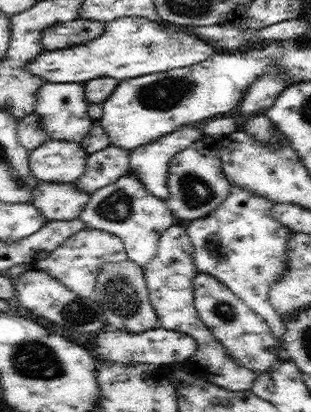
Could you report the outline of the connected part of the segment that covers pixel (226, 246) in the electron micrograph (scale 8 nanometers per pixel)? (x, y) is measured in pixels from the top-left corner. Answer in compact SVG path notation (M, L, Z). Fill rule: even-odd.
M231 185L228 201L209 217L193 220L188 232L196 247L196 264L200 271L224 280L250 308L264 316L285 351L283 339L287 327L284 327L283 316L272 306L271 287L288 271L291 251L288 243L293 231L272 215L275 205L272 199L256 195L250 188Z

